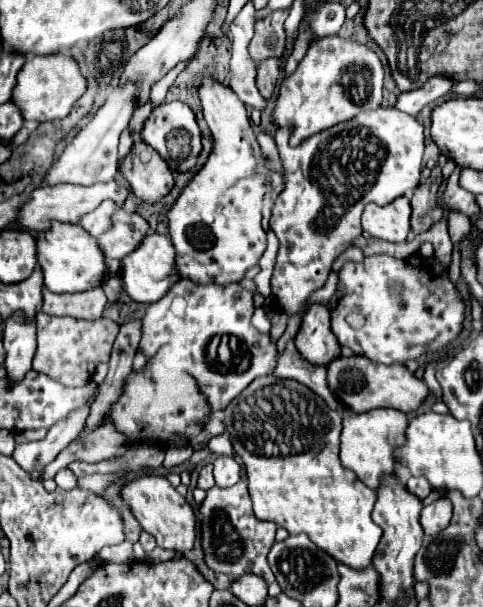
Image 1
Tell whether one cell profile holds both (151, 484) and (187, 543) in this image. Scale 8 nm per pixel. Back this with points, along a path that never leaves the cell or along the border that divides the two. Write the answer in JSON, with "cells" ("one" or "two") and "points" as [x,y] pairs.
{"cells":"one","points":[[189,528]]}

